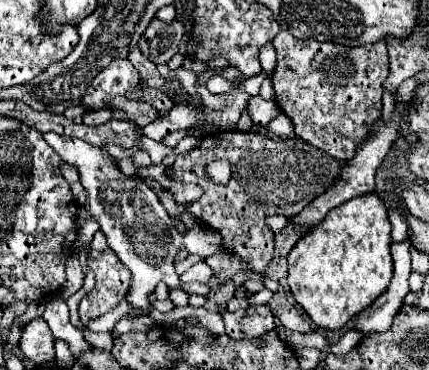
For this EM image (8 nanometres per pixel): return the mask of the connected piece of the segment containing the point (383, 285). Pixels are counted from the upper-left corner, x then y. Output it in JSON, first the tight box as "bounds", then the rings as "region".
{"bounds":[289,191,393,329],"region":[[[371,191],[359,195],[327,213],[327,217],[305,233],[291,249],[289,287],[295,301],[321,329],[341,329],[367,309],[389,285],[393,259],[389,253],[391,223],[383,199]]]}

